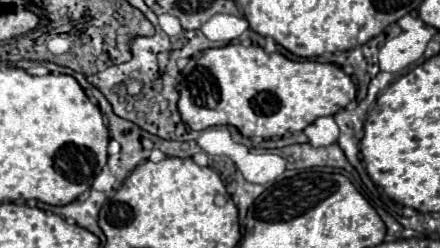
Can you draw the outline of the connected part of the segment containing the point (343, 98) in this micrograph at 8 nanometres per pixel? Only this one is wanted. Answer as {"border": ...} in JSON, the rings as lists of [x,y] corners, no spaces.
{"border":[[[238,43],[218,49],[206,49],[190,57],[188,65],[182,69],[180,75],[182,79],[178,85],[180,91],[178,111],[184,123],[194,131],[204,131],[208,127],[218,125],[232,125],[244,137],[276,139],[284,137],[286,133],[304,131],[318,117],[336,115],[340,109],[344,109],[350,101],[356,99],[356,85],[338,65],[318,61],[292,61],[280,53],[268,55],[258,45],[244,47]]]}

